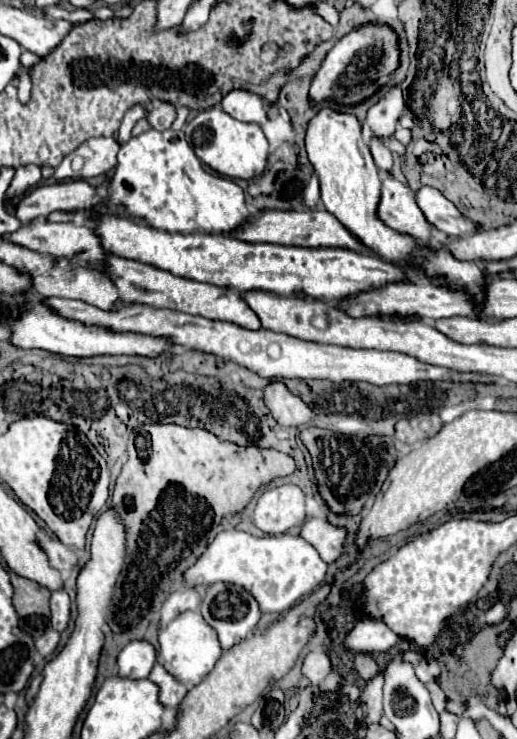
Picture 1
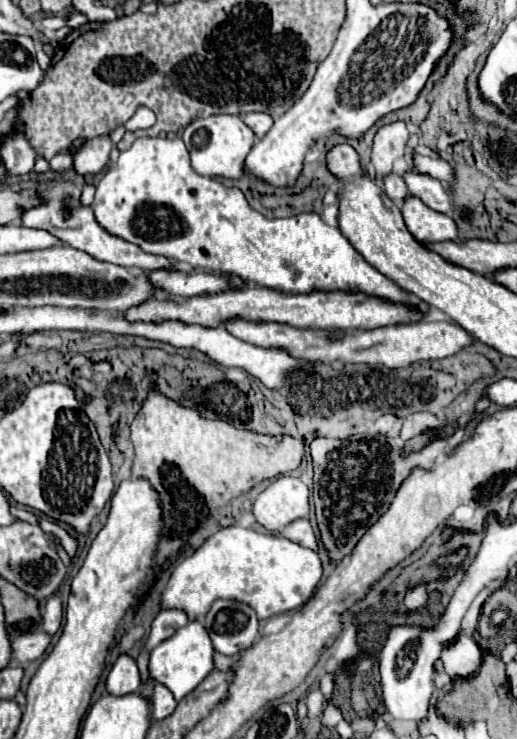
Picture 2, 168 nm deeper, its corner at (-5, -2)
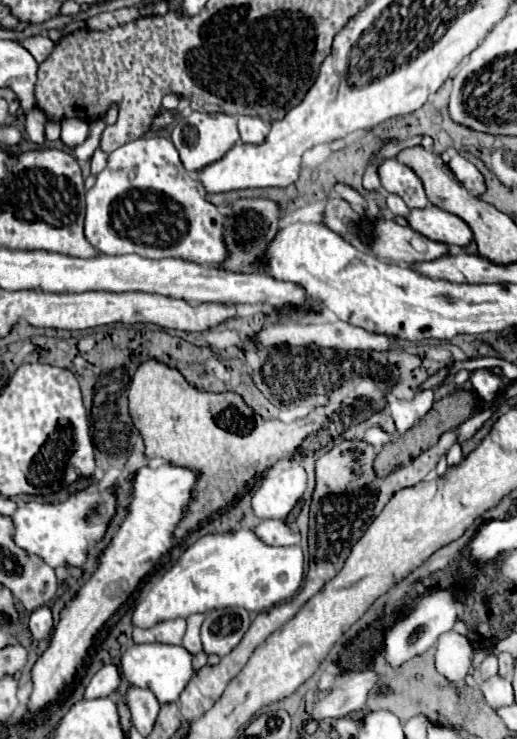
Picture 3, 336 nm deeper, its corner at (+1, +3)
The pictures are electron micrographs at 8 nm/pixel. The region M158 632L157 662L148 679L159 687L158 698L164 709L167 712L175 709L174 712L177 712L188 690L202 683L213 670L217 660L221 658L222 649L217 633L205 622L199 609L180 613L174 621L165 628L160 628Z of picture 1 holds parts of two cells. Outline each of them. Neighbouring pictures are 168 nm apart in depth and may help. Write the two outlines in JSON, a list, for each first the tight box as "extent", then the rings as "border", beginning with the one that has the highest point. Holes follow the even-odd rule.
[{"extent":[157,609,222,689],"border":[[[199,609],[180,613],[174,621],[165,628],[160,628],[158,632],[157,661],[167,673],[189,689],[202,683],[221,658],[222,649],[217,633],[205,622]]]},{"extent":[148,661,189,712],"border":[[[159,661],[149,673],[148,679],[159,687],[158,698],[164,709],[167,712],[170,712],[171,709],[175,709],[174,712],[179,711],[180,703],[184,701],[189,688],[167,673]]]}]

